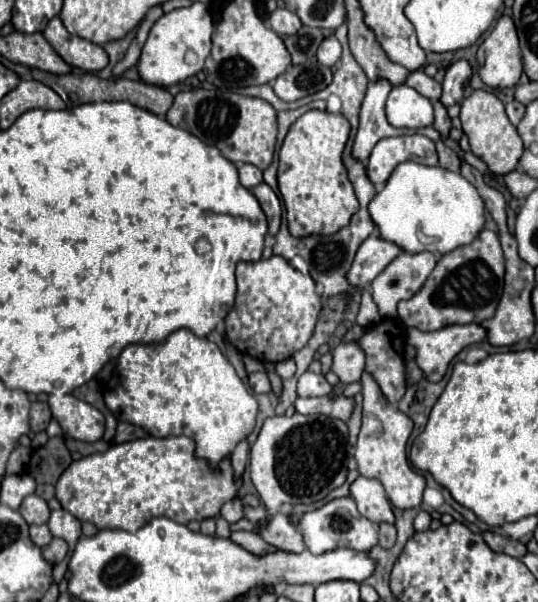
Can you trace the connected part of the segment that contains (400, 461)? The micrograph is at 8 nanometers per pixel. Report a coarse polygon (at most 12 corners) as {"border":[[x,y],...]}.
{"border":[[363,371],[355,459],[397,509],[419,507],[425,477],[407,461],[413,421]]}

